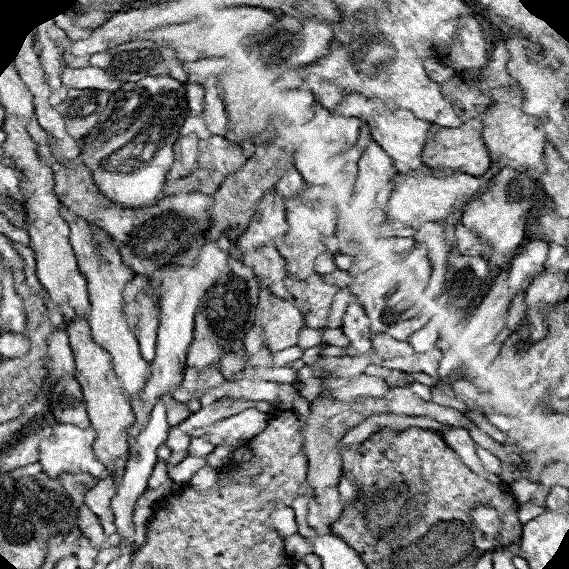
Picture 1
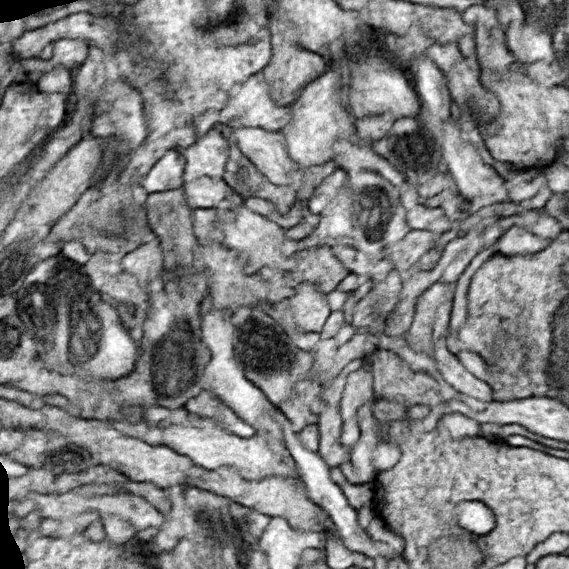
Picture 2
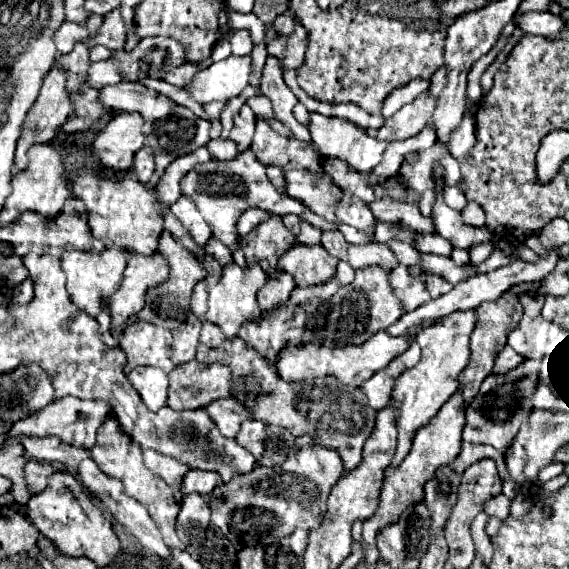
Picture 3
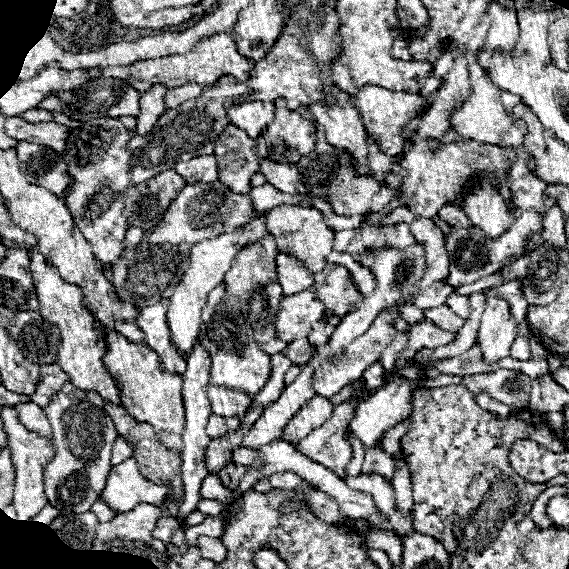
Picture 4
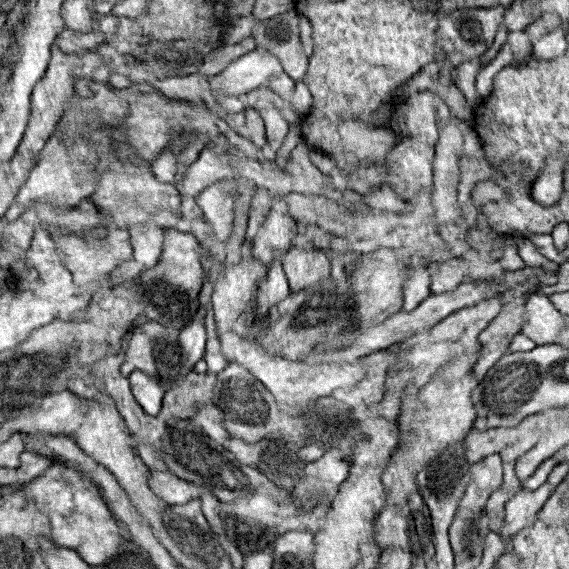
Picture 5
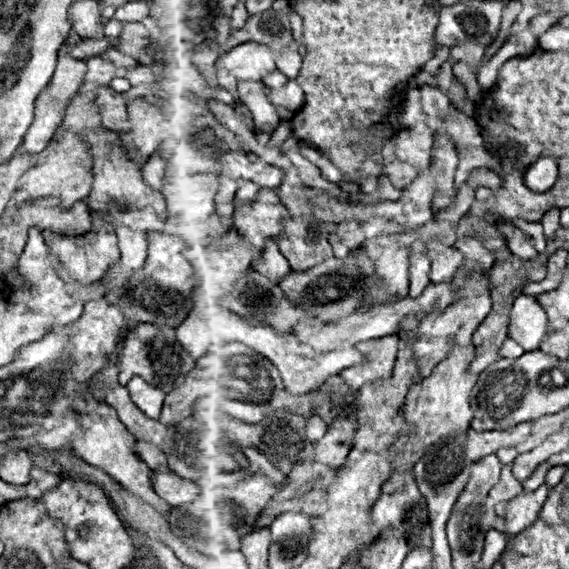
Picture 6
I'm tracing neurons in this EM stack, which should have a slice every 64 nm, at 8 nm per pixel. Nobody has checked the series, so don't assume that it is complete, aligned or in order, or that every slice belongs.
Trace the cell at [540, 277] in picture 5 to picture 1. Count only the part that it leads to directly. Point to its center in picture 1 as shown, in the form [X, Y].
[108, 407]

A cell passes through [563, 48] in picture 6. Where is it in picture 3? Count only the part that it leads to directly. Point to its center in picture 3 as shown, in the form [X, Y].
[543, 24]

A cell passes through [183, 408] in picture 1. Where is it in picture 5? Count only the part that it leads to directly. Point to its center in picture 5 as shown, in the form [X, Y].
[447, 279]

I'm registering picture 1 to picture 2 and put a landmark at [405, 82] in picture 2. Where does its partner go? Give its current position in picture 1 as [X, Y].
[516, 244]

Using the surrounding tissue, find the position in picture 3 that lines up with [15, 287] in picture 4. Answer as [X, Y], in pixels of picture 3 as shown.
[407, 525]

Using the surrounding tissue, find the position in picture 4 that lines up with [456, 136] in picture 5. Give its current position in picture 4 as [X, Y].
[345, 505]

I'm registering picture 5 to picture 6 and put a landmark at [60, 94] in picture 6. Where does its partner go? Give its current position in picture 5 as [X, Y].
[56, 90]

